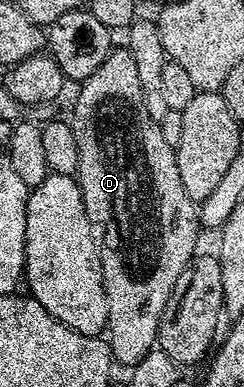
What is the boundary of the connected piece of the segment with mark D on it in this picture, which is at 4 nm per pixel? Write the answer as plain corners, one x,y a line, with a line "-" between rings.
125,46
112,47
108,52
105,62
89,74
89,78
78,85
79,93
75,96
75,105
71,108
69,123
73,130
73,135
77,137
77,150
79,151
79,171
77,179
79,189
85,202
85,214
91,223
91,233
95,236
95,246
99,249
99,265
103,271
103,285
107,295
107,305
109,306
109,318
107,319
106,339
111,346
111,354
116,365
124,364
130,366
141,362
145,354
156,347
159,338
159,323
161,314
165,310
165,302
169,302
169,294
173,294
173,286
177,286
177,278
181,278
181,270
190,262
192,256
196,255
195,243
199,240
201,225
196,201
185,194
185,186
181,186
181,174
177,170
177,158
175,149
165,142
159,129
159,121
149,118
149,110
145,110
145,98
141,90
141,78
137,74
137,65
133,63
133,54

